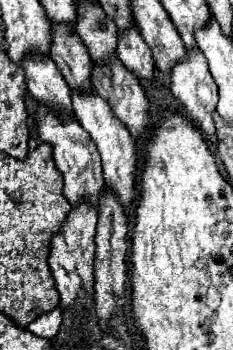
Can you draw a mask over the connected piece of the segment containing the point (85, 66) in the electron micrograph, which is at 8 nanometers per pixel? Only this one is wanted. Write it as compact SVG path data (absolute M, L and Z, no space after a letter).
M52 25L50 57L56 61L60 73L72 89L92 89L92 59L76 33L68 33L68 29L56 29L56 25Z

